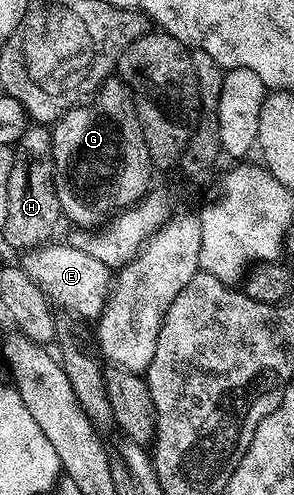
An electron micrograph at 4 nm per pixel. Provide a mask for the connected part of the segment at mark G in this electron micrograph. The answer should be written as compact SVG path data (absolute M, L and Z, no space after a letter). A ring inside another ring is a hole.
M112 76L107 79L99 88L98 94L94 99L84 105L74 106L74 108L63 115L58 122L54 123L51 130L51 147L53 148L53 164L55 165L55 191L57 192L57 200L59 201L59 209L62 217L67 218L72 223L70 224L75 228L99 228L104 224L111 221L115 215L121 213L122 210L127 210L130 206L134 206L135 203L140 202L147 194L147 191L152 189L153 182L151 182L151 170L153 171L153 163L149 156L149 148L145 144L145 136L143 135L143 129L139 123L139 117L137 116L137 108L135 107L135 101L131 99L131 90L125 85L118 77Z

